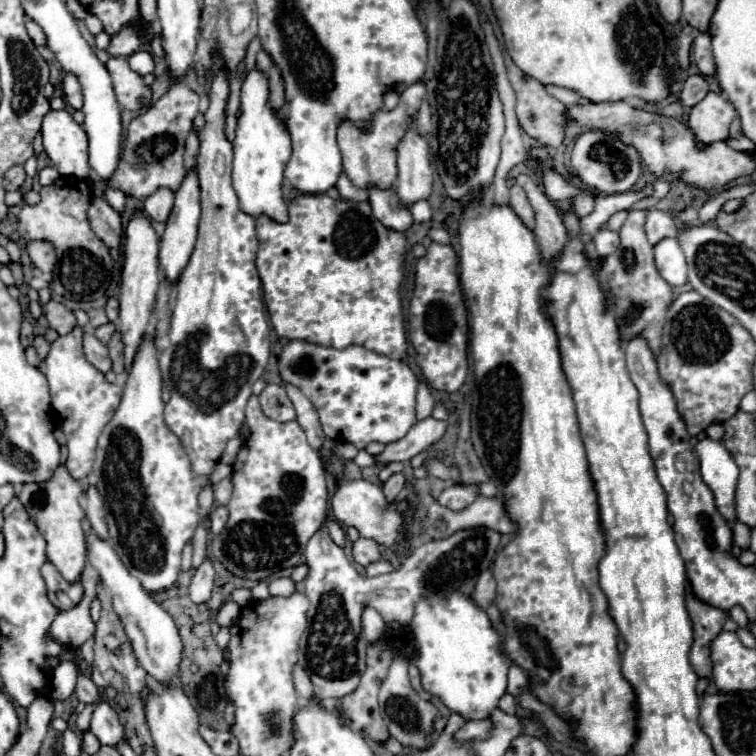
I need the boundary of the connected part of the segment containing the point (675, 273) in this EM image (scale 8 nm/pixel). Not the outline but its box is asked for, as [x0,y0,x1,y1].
[654,239,686,287]

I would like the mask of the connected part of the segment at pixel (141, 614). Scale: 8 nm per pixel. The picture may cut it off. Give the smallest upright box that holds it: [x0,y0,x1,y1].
[86,533,182,685]

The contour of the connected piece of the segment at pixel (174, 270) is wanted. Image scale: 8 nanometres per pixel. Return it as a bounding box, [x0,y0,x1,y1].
[160,169,200,283]

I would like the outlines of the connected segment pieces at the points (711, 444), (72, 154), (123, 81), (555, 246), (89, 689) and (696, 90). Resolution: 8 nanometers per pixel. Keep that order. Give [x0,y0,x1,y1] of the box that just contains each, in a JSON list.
[[696,437,738,521],[40,109,90,179],[106,57,150,111],[516,175,566,259],[76,673,100,703],[680,75,708,107]]

